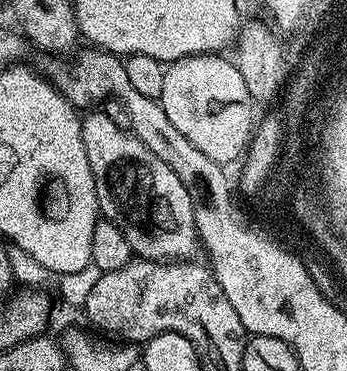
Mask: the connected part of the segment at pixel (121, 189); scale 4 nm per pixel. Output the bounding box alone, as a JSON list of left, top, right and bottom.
[82,110,200,263]

